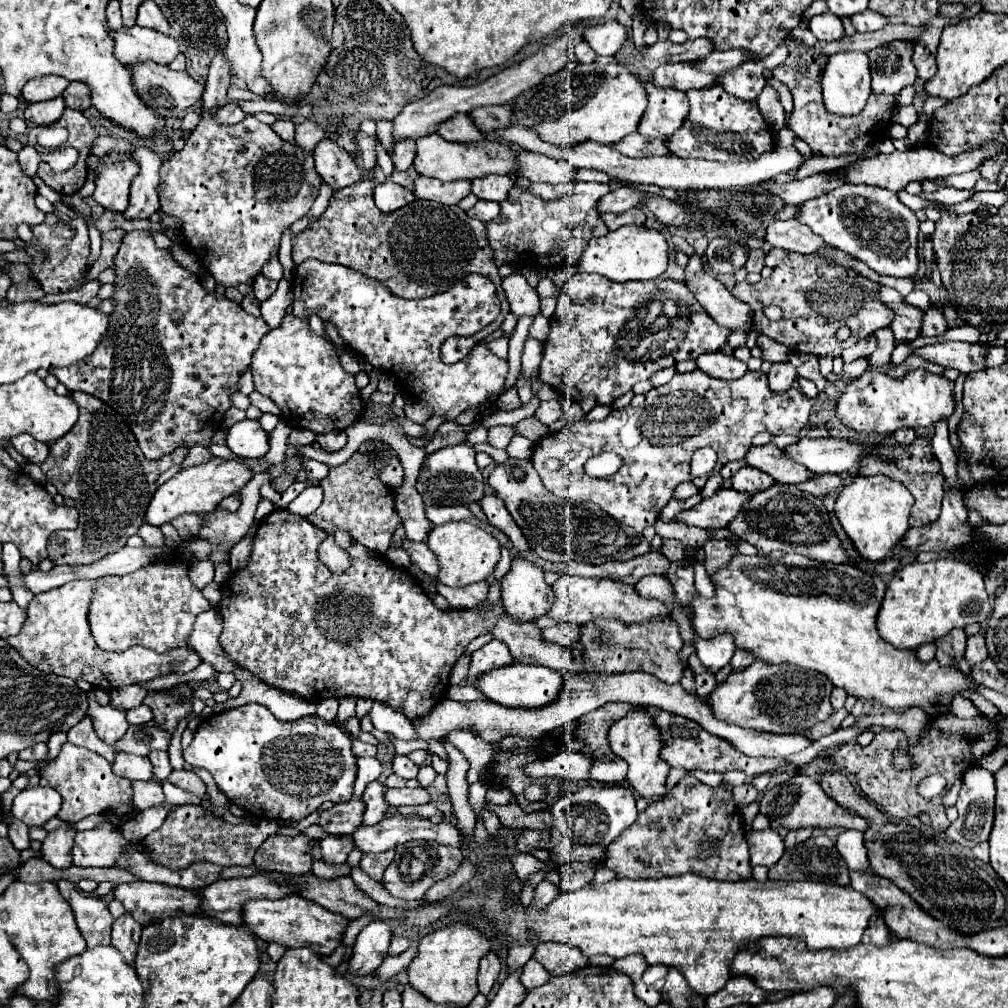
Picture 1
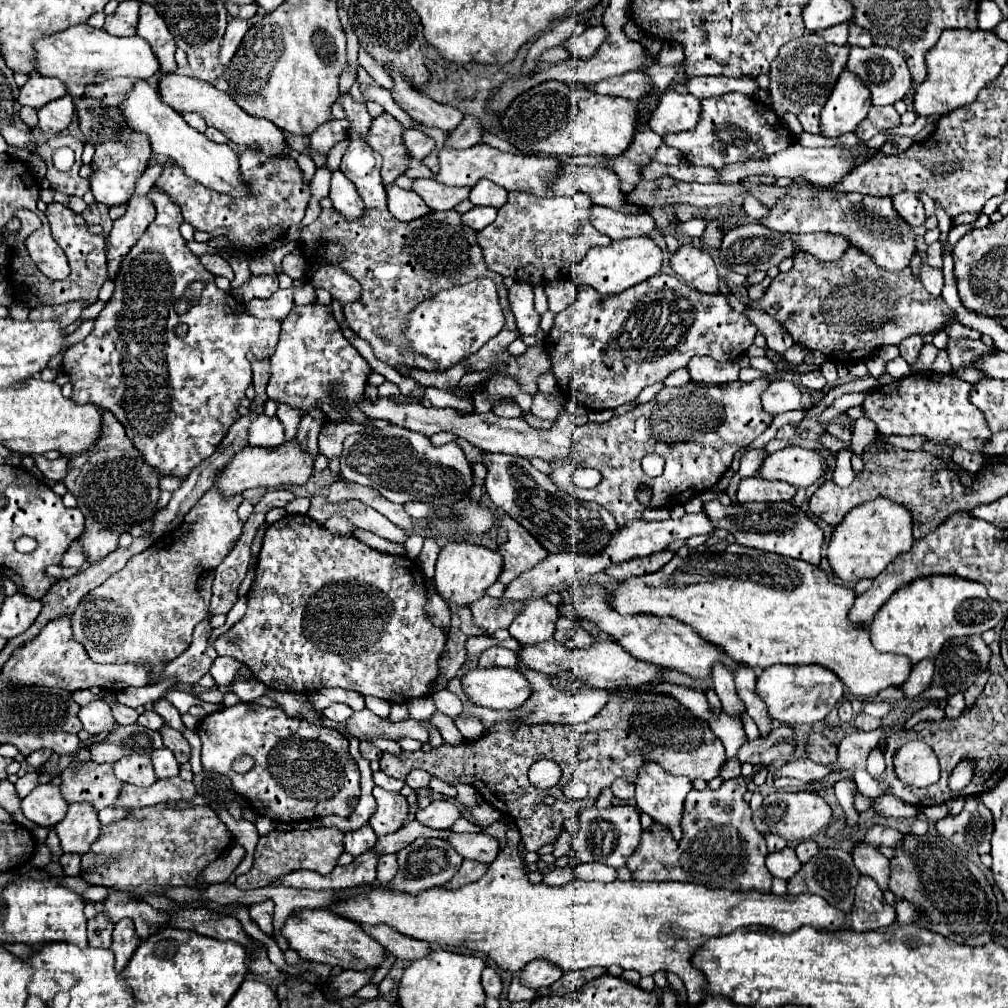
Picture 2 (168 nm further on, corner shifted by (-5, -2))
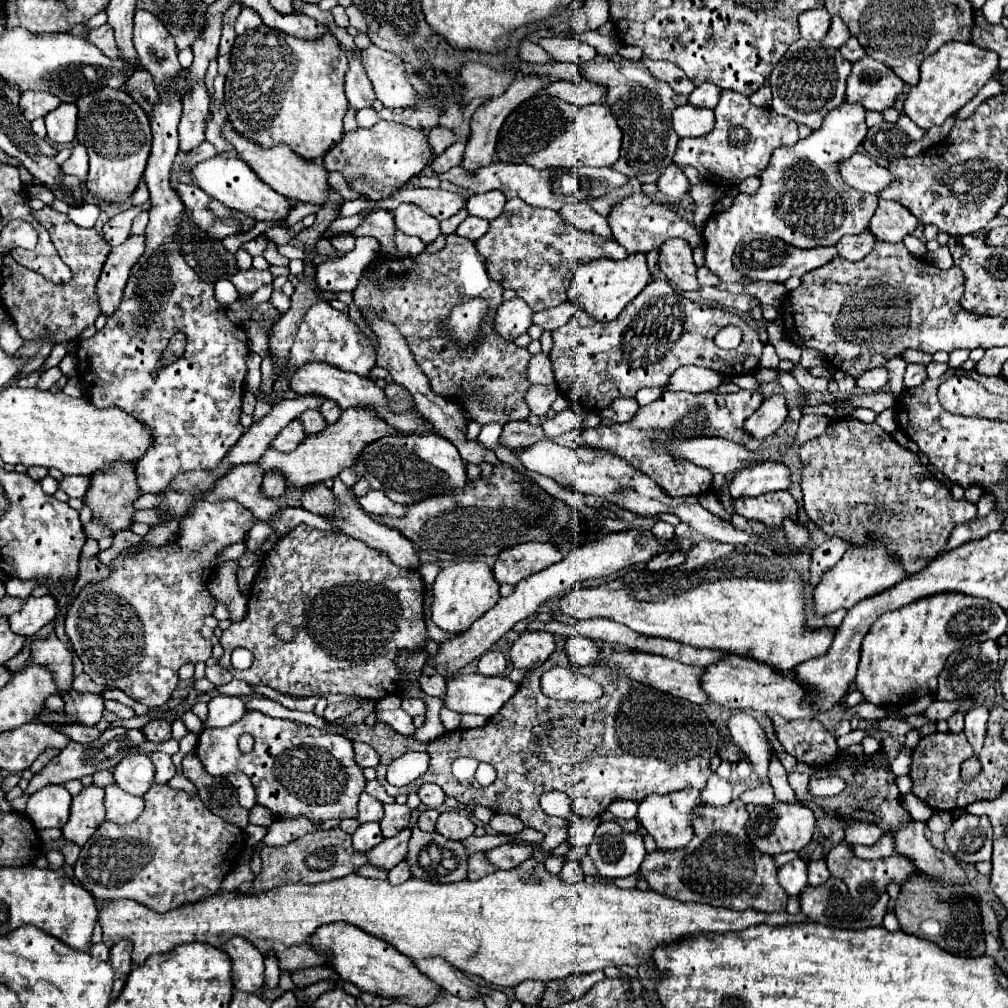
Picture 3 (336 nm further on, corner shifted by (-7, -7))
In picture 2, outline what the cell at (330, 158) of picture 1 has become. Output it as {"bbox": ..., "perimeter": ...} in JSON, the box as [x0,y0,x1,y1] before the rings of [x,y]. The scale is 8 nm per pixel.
{"bbox":[329,170,363,218],"perimeter":[[[341,170],[333,172],[329,198],[331,198],[333,206],[345,218],[359,218],[359,214],[363,214],[363,200],[359,198],[359,194],[355,190],[355,184]]]}

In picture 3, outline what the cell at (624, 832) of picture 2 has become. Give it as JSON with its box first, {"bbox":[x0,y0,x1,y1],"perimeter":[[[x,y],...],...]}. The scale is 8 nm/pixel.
{"bbox":[589,821,647,877],"perimeter":[[[613,821],[601,823],[597,827],[597,835],[601,835],[601,837],[593,839],[593,843],[589,845],[589,857],[593,859],[593,863],[601,875],[605,875],[605,877],[627,877],[627,875],[633,875],[639,871],[639,867],[647,855],[645,847],[643,847],[643,835],[621,831],[619,825]]]}

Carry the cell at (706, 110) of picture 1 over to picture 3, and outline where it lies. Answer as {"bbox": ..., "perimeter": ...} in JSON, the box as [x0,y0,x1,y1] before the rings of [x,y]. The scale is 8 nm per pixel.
{"bbox":[675,91,799,187],"perimeter":[[[721,91],[719,105],[715,107],[715,127],[709,135],[697,139],[679,139],[675,151],[677,165],[695,167],[701,177],[717,187],[735,187],[743,179],[761,175],[769,165],[769,157],[777,147],[791,147],[797,143],[799,125],[775,113],[771,107],[755,107],[747,97],[735,91]]]}

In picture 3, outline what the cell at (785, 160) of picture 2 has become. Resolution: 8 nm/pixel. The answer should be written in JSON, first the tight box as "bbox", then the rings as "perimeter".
{"bbox":[841,153,893,195],"perimeter":[[[855,153],[845,163],[841,163],[841,177],[845,179],[845,183],[849,183],[849,187],[871,195],[881,193],[893,183],[893,175],[887,167],[861,153]]]}

